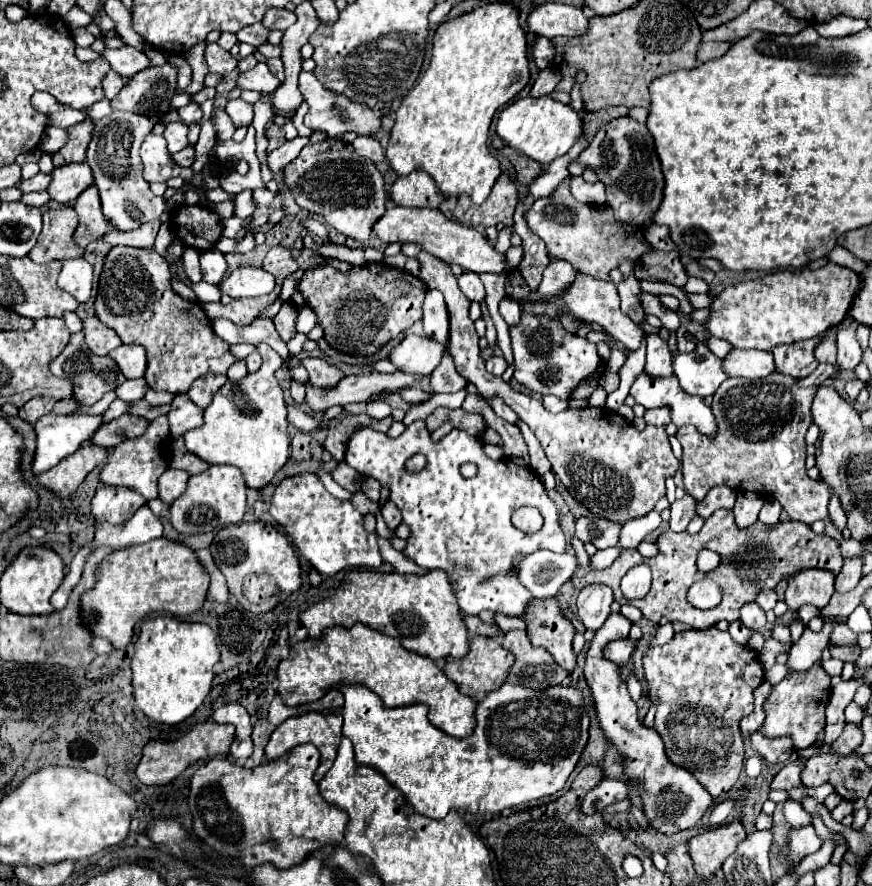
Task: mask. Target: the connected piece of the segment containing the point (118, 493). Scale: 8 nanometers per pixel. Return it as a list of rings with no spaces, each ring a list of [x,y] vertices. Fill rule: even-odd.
[[[99,485],[91,501],[91,509],[97,521],[107,521],[113,525],[123,525],[133,517],[133,513],[143,507],[147,501],[133,489]]]

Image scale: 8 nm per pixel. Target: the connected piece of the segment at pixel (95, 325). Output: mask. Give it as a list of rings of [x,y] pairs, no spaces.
[[[87,317],[83,321],[83,333],[85,333],[87,347],[95,355],[107,355],[109,351],[123,345],[119,335],[113,329],[109,329],[107,325],[103,325],[97,317]]]

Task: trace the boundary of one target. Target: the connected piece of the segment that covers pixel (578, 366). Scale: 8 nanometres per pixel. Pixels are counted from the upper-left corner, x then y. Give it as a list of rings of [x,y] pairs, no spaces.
[[[523,311],[521,321],[511,325],[509,333],[515,355],[515,379],[535,393],[569,399],[571,391],[599,369],[601,359],[597,347],[579,335],[567,333],[563,325],[549,315]]]

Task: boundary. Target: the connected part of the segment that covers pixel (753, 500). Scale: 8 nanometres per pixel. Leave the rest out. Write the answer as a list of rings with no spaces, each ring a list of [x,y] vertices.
[[[741,491],[739,497],[737,497],[737,503],[735,503],[735,507],[733,507],[737,527],[741,527],[741,529],[751,527],[751,525],[757,521],[757,515],[759,515],[763,503],[765,503],[765,499],[763,499],[761,493]]]

